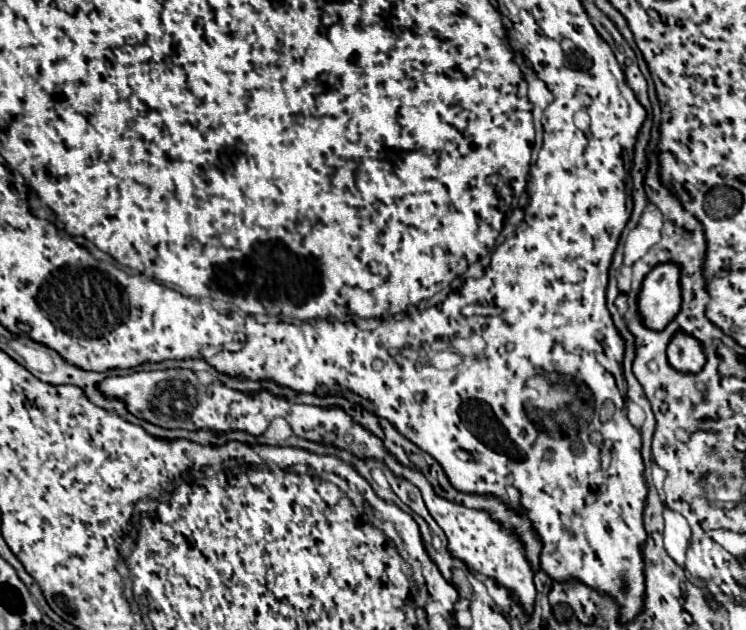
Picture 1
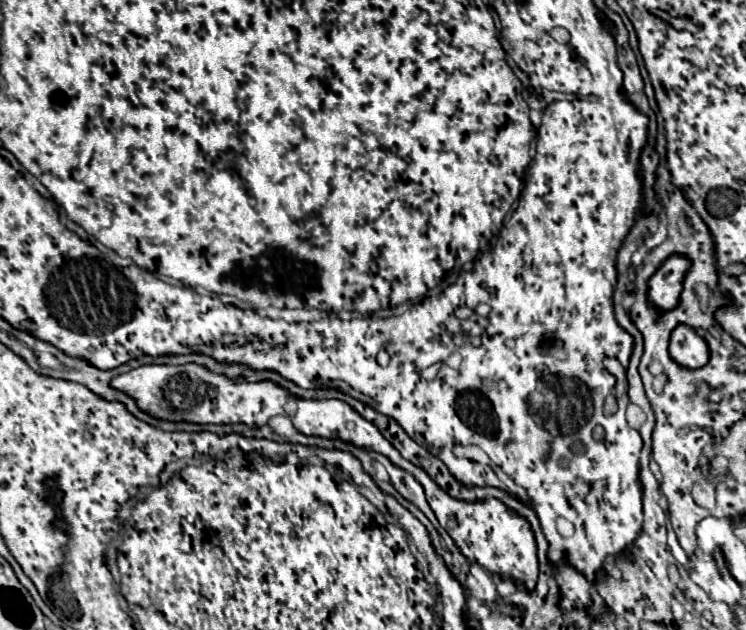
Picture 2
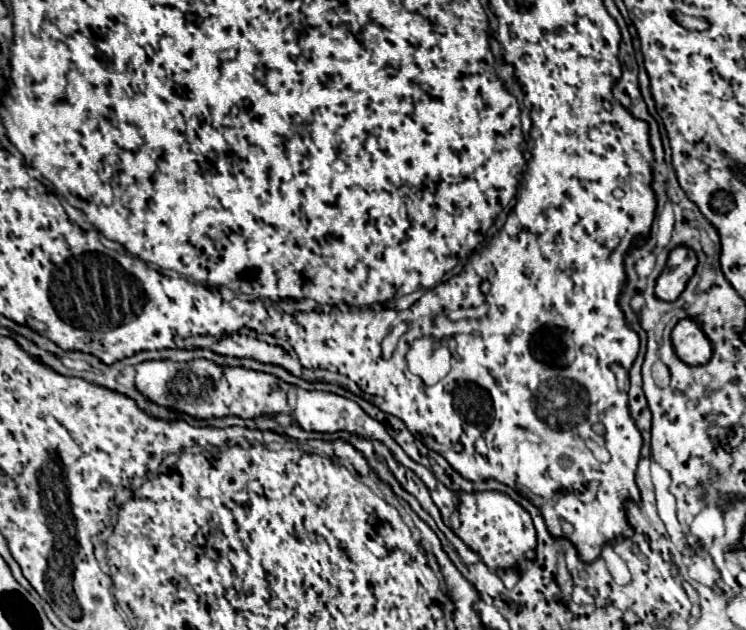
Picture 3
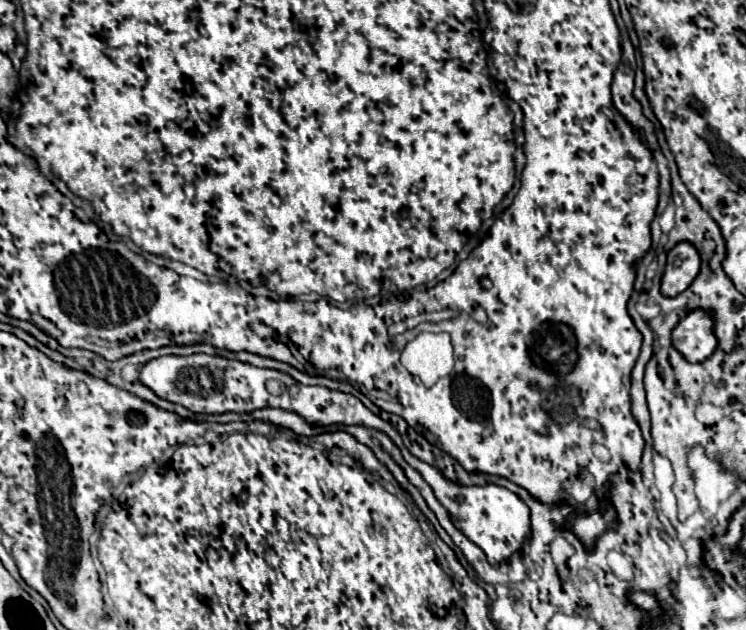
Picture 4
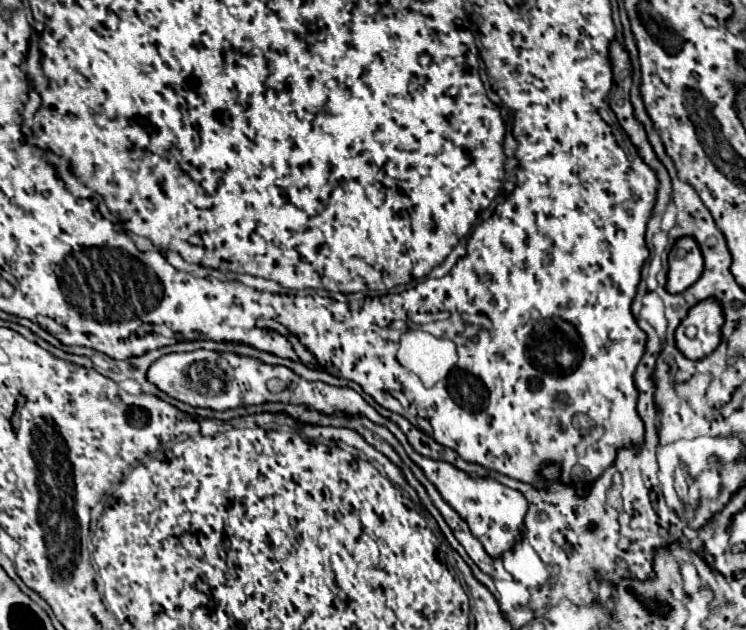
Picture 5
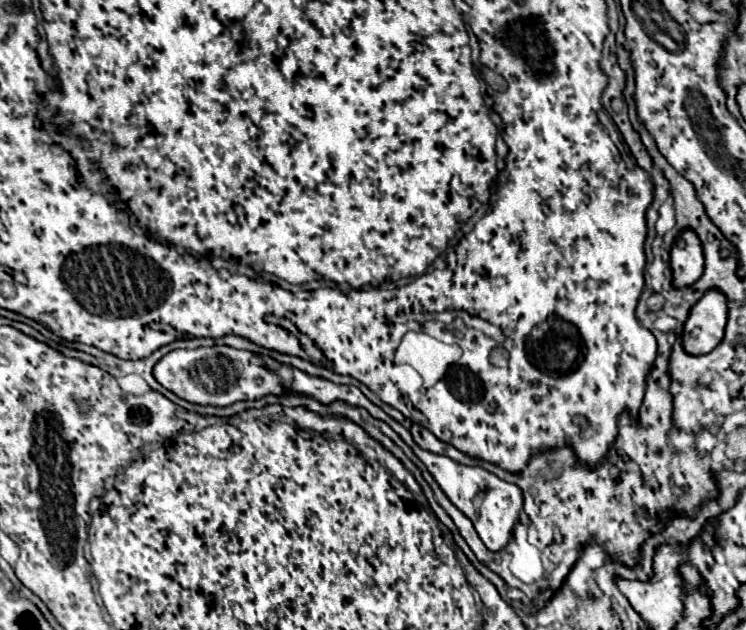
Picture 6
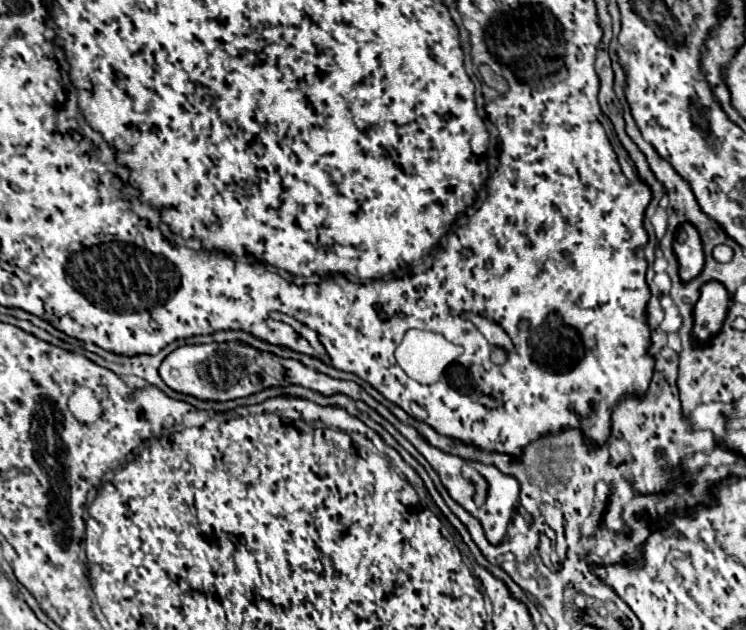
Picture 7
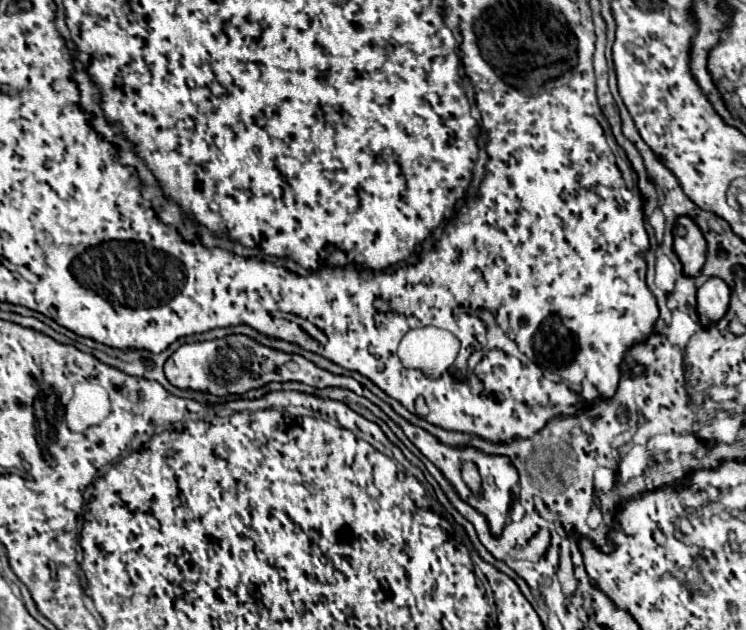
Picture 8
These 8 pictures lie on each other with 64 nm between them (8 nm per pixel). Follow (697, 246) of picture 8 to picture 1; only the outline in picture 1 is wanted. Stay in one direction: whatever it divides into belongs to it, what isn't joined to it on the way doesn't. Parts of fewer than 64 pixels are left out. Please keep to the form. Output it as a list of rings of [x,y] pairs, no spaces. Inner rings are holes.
[[[658,264],[642,282],[638,308],[642,320],[652,330],[662,330],[680,310],[680,268]]]

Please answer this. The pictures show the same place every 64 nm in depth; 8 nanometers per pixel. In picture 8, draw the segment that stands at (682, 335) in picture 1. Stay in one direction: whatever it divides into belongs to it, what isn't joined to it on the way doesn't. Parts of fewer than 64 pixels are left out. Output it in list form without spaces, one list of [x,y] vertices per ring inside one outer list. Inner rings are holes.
[[[708,278],[700,288],[698,288],[698,316],[704,326],[720,320],[730,302],[730,288],[724,284],[720,278]]]

